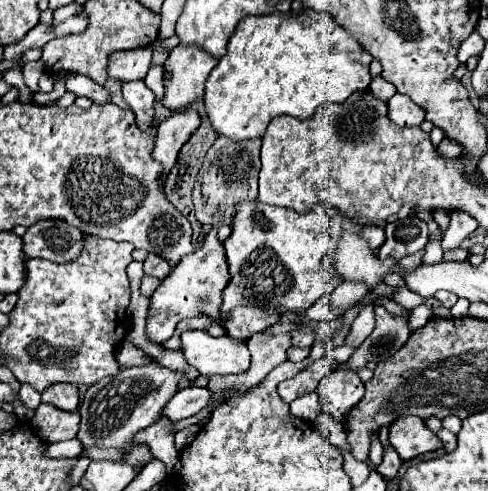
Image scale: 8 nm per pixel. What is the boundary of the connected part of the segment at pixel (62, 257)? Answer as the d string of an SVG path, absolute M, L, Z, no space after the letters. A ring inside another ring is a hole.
M47 219L27 227L23 249L27 257L41 257L55 263L73 261L81 251L83 233L63 219Z

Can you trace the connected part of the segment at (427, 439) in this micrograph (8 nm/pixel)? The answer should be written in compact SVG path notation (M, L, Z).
M413 415L399 417L399 421L393 421L389 425L389 441L405 461L441 447L439 437L427 429L423 419Z

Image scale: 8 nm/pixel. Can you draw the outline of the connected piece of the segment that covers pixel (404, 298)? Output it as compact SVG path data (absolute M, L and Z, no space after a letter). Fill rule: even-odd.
M396 287L396 292L391 299L408 310L413 310L420 305L426 305L427 307L433 308L442 306L435 297L423 298L409 290L407 287Z

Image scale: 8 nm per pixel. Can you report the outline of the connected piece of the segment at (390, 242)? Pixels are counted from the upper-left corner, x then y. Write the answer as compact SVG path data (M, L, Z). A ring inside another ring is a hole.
M405 217L405 219L389 221L385 225L385 233L387 233L387 241L377 251L379 261L401 259L405 255L413 255L415 251L423 249L429 239L427 223L421 221L419 217Z

